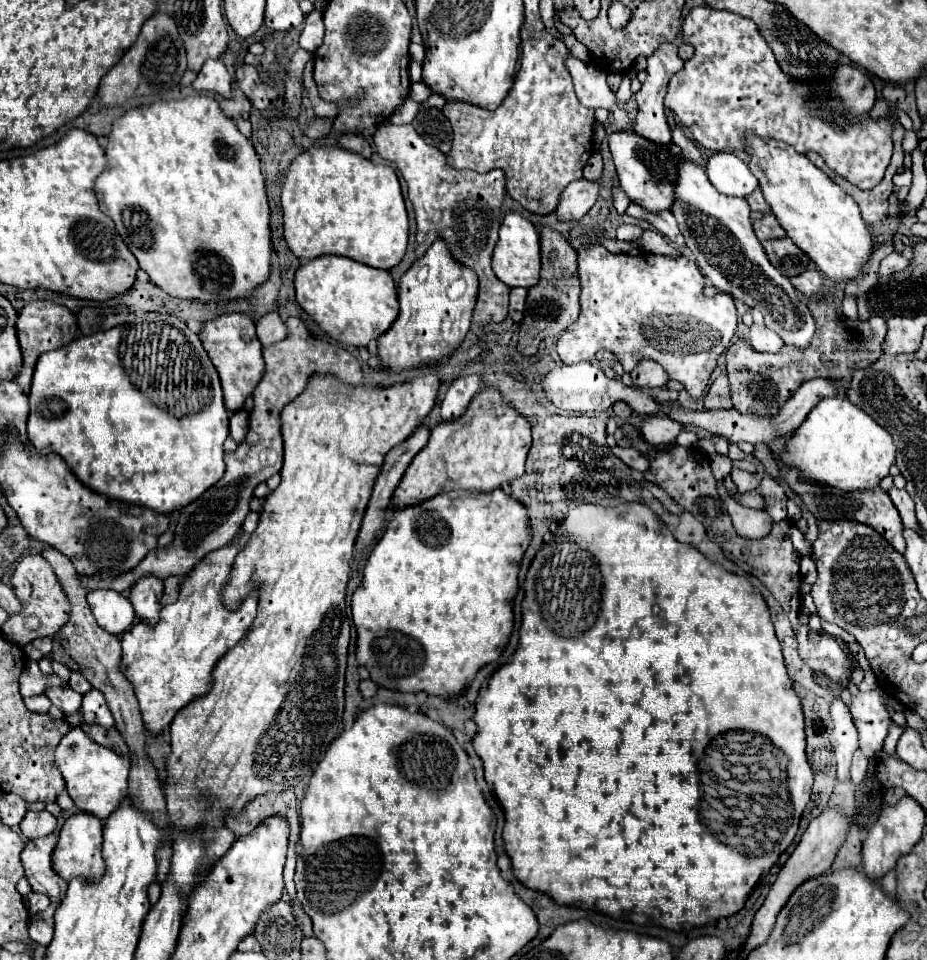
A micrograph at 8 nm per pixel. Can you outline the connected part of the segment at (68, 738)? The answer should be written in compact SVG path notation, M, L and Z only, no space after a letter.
M80 725L72 727L62 737L60 745L56 747L56 765L66 781L68 795L72 797L74 805L80 811L94 813L98 819L106 819L110 811L116 809L118 803L124 799L124 793L128 789L128 769L130 769L128 759L88 739L88 733L84 733Z

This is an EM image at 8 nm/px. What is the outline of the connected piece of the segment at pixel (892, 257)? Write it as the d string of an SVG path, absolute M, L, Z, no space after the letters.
M890 253L882 263L880 263L880 273L882 275L892 275L892 273L896 273L896 271L904 271L906 267L910 265L910 259L906 259L904 255L900 255L900 253Z

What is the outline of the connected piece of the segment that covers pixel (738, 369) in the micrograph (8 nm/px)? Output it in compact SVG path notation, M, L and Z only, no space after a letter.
M812 301L810 311L816 321L816 335L808 349L782 347L778 353L758 353L744 341L736 341L734 345L730 345L726 353L726 367L728 367L732 403L736 411L740 411L742 415L752 413L762 417L778 415L778 409L792 397L792 393L796 391L796 387L800 387L800 383L820 375L838 381L838 393L845 396L852 373L860 367L874 363L882 355L880 345L886 335L886 319L872 317L868 321L866 335L864 333L856 335L854 331L850 331L844 315L838 315L834 307L820 301Z

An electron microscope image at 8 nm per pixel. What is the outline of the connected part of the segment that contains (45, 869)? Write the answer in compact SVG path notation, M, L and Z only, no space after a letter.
M52 833L44 839L34 839L26 843L22 851L22 865L26 869L26 879L32 885L32 891L48 895L52 903L60 903L66 895L68 883L54 871L52 853L58 837Z

